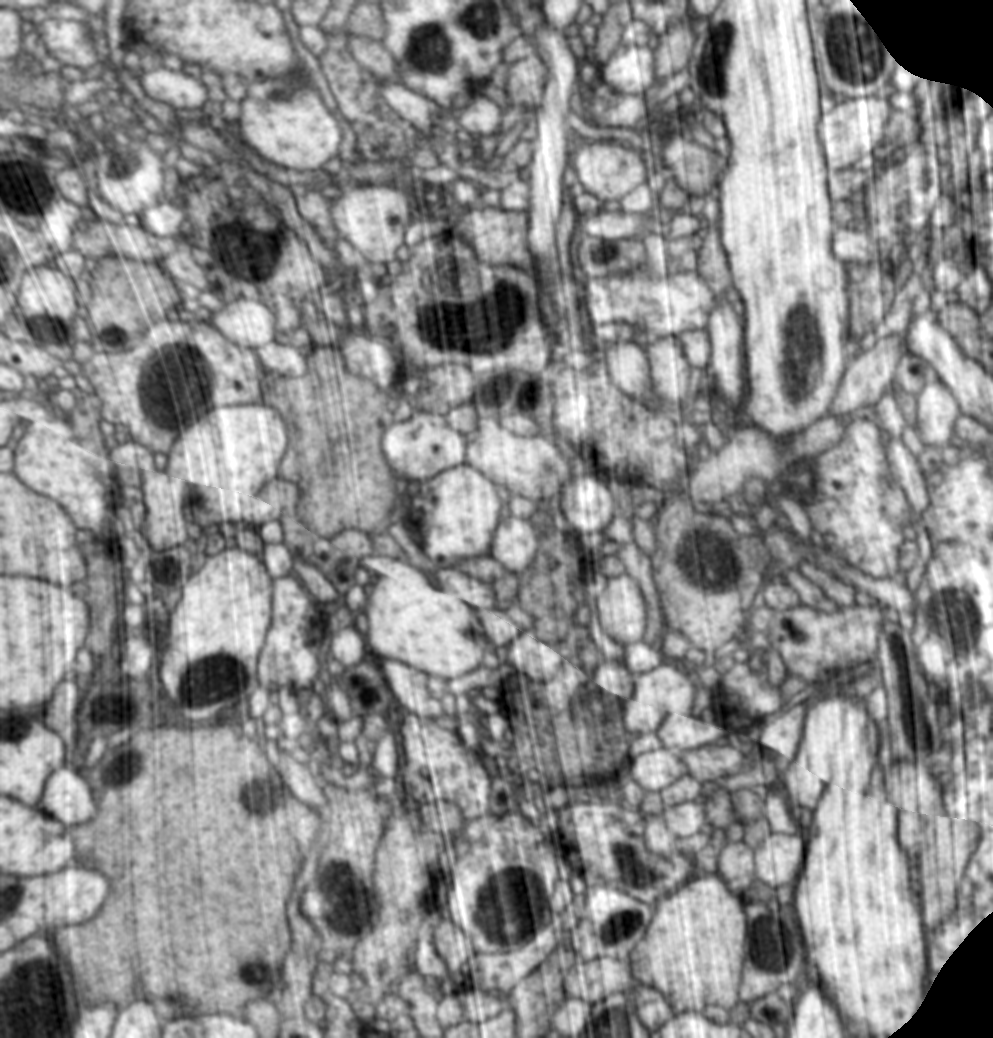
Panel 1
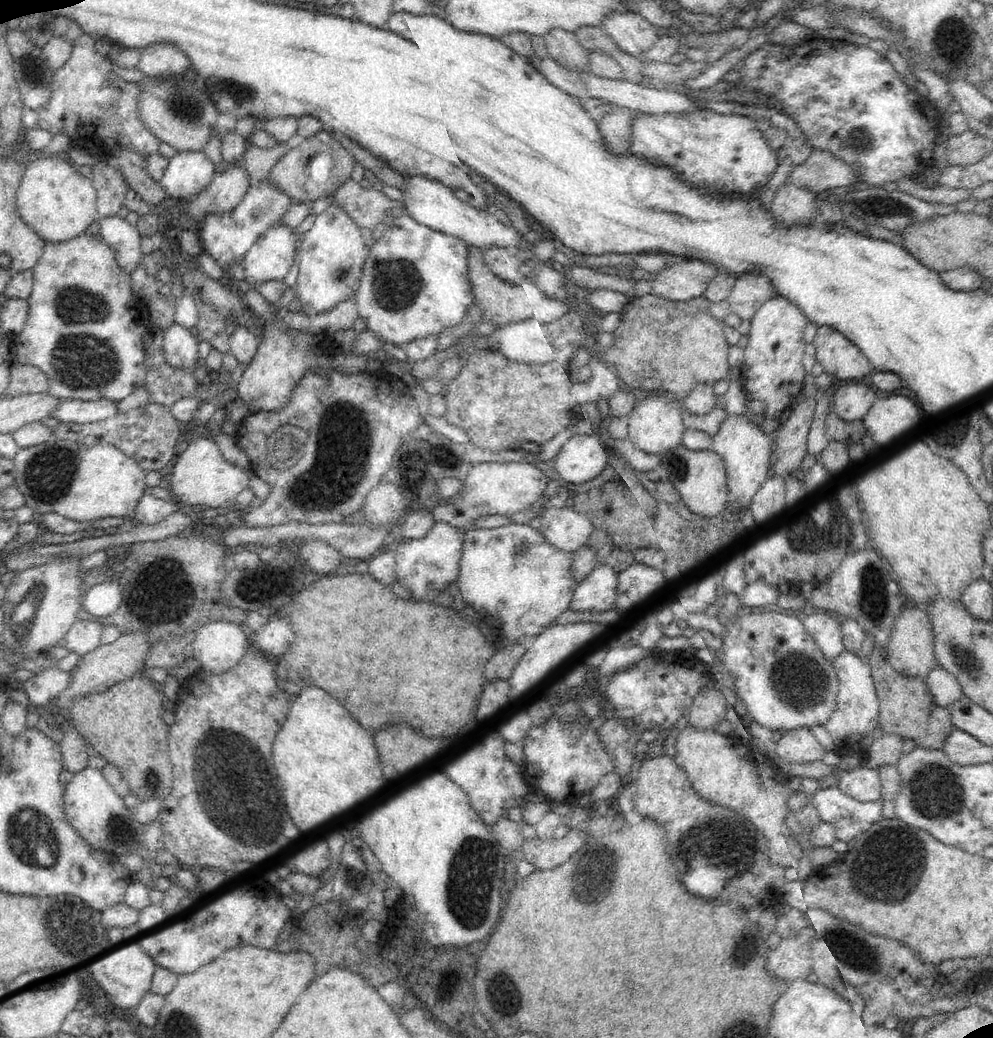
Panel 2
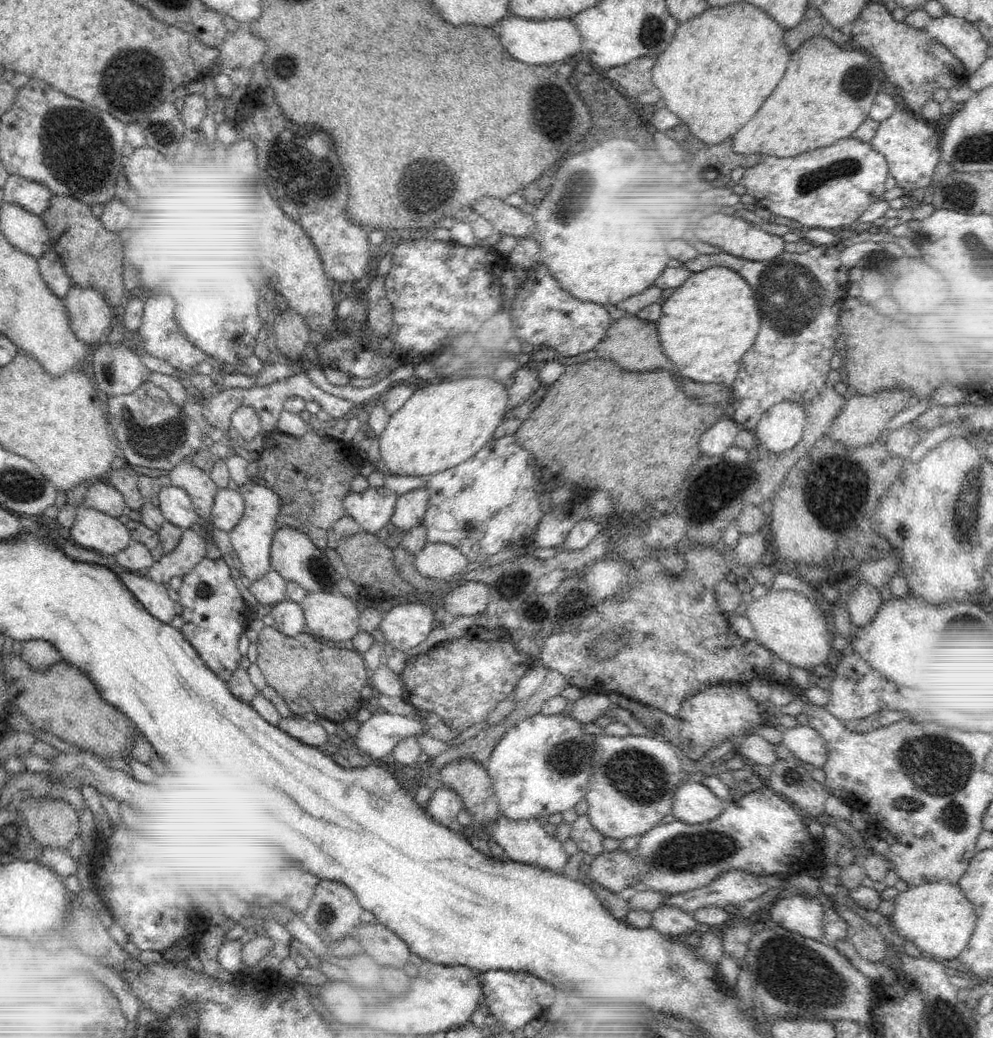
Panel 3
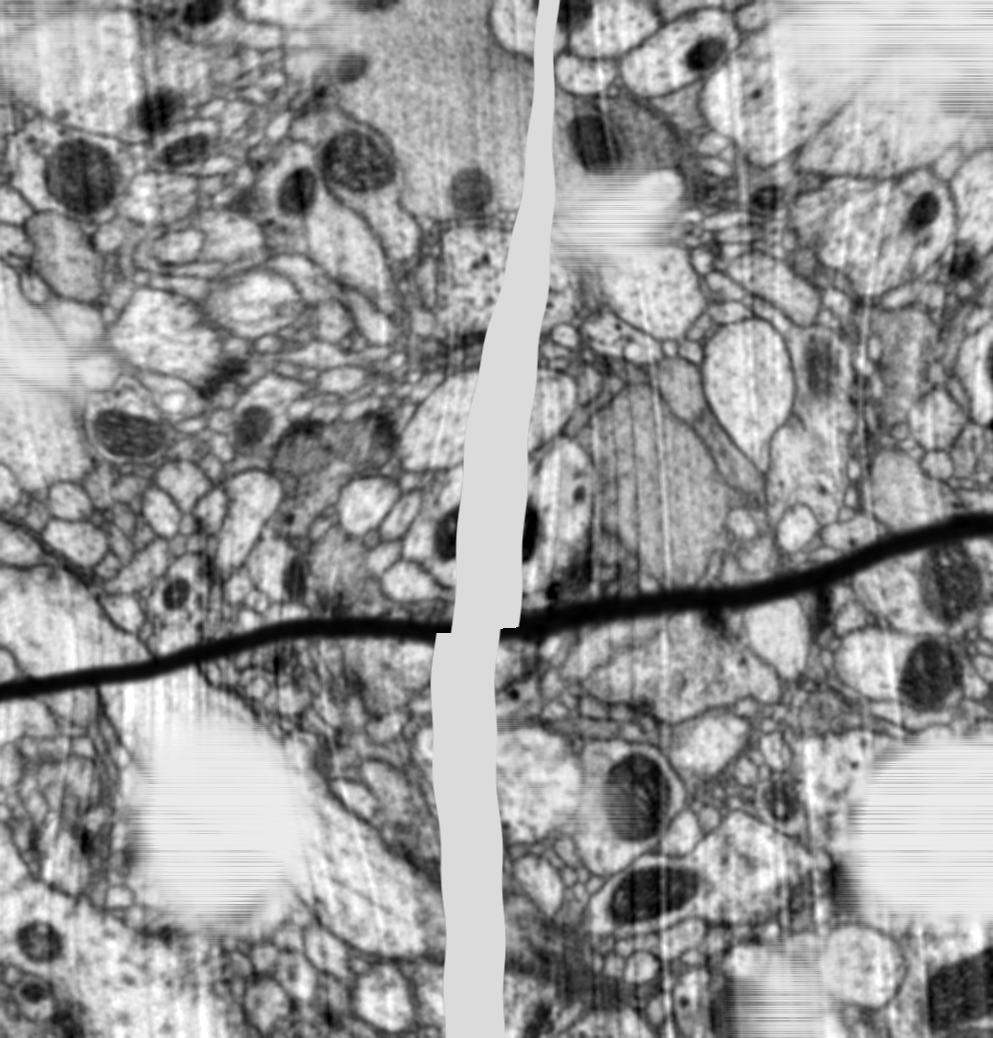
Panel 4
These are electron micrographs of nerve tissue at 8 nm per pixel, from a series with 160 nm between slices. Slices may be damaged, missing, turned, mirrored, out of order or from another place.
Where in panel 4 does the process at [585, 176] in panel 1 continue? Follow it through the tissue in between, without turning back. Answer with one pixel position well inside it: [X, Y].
[685, 834]

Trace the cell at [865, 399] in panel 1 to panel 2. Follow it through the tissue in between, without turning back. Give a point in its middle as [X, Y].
[562, 46]

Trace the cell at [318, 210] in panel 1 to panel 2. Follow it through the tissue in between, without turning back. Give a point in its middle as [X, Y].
[149, 510]

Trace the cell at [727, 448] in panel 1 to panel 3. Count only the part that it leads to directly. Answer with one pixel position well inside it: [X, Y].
[334, 913]

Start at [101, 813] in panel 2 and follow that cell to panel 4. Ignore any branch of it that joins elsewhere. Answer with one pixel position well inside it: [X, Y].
[936, 423]

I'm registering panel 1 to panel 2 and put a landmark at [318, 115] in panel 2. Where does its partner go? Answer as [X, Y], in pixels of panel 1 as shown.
[737, 146]

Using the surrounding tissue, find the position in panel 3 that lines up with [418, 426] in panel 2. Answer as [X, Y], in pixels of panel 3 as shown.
[559, 634]

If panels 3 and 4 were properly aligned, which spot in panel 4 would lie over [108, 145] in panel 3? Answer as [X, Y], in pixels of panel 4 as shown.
[117, 169]

